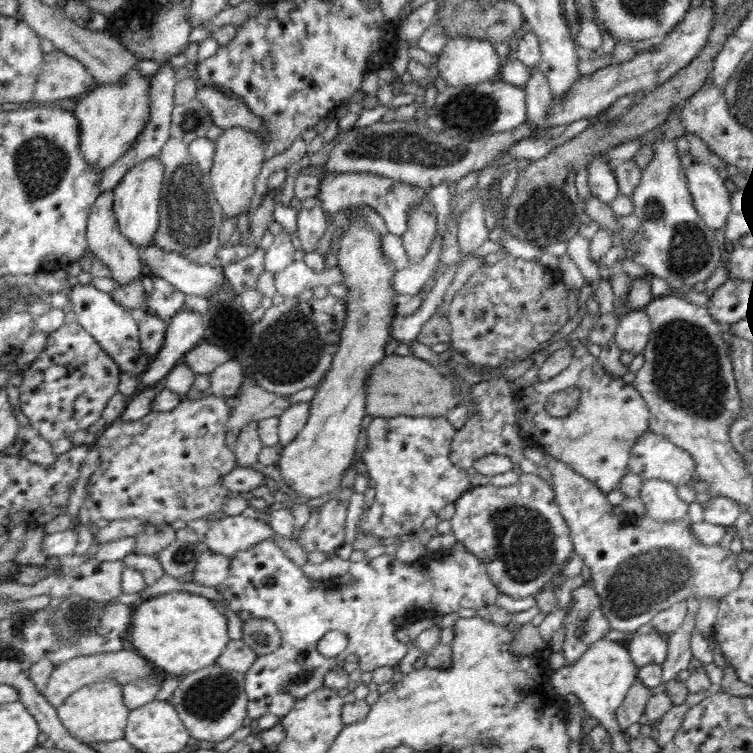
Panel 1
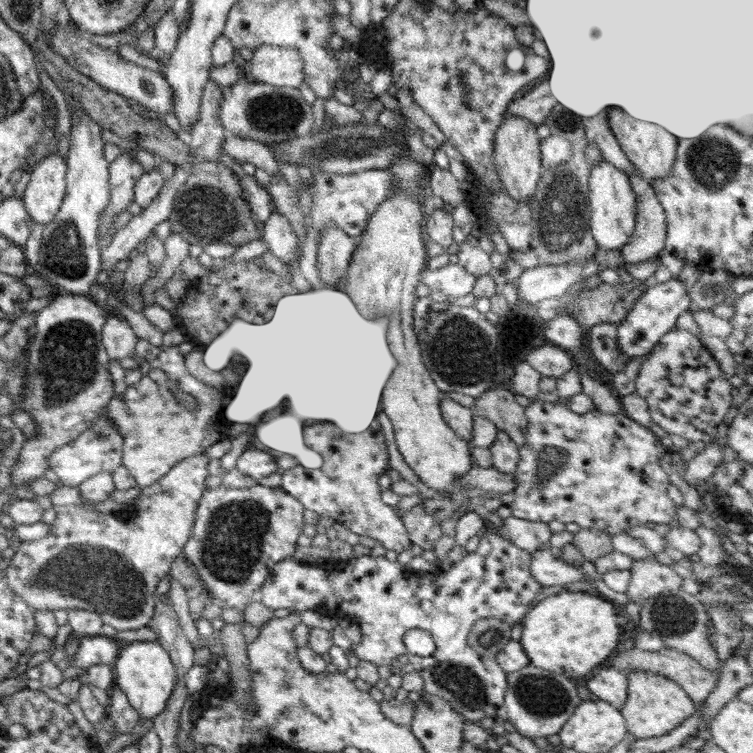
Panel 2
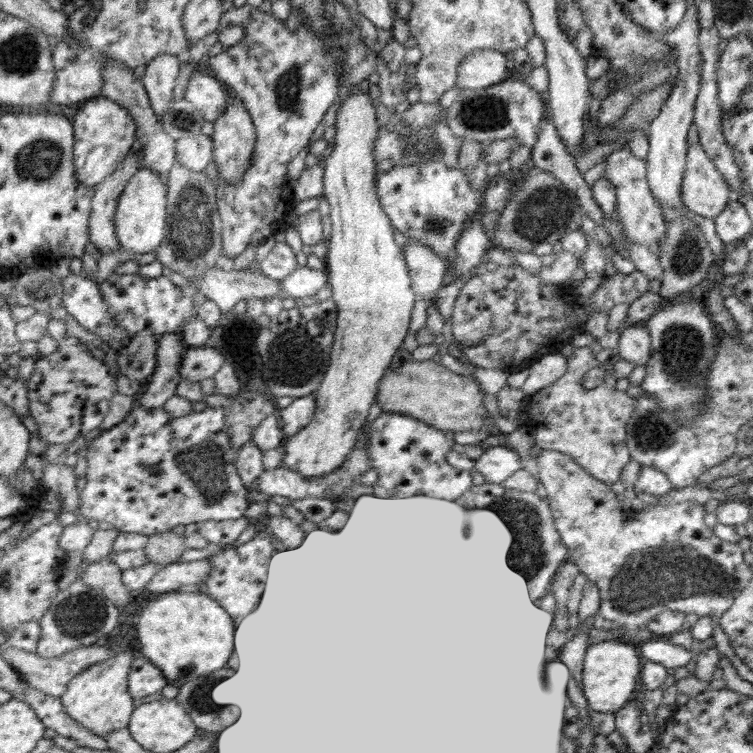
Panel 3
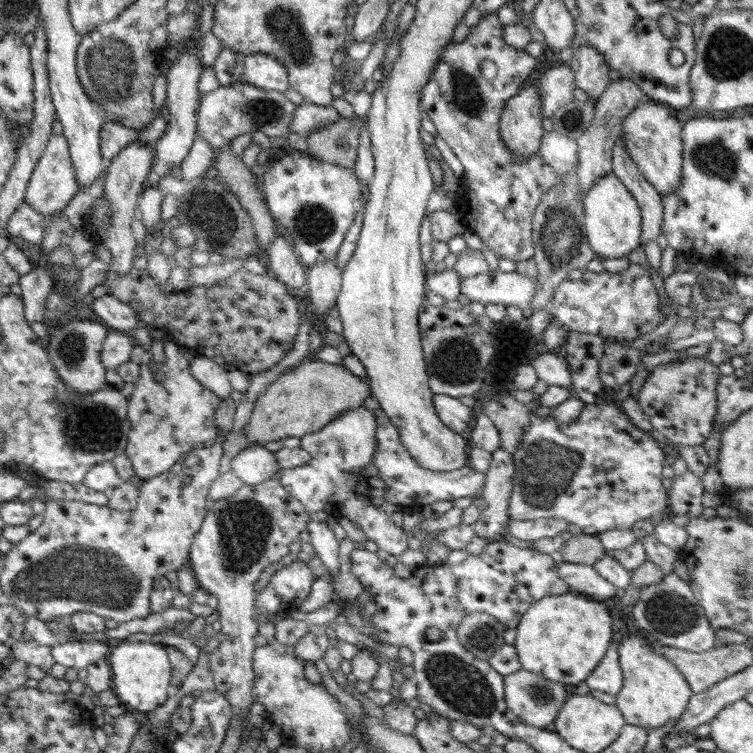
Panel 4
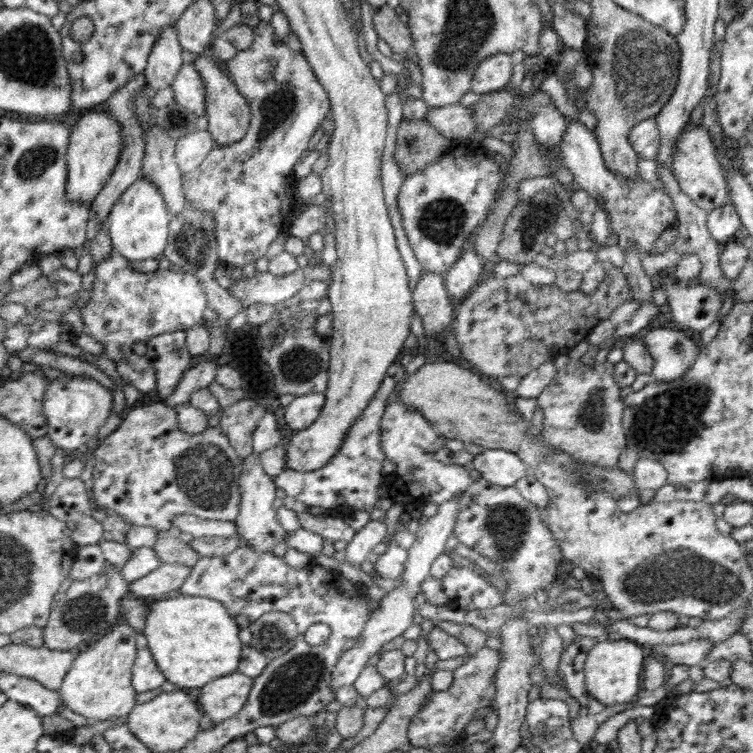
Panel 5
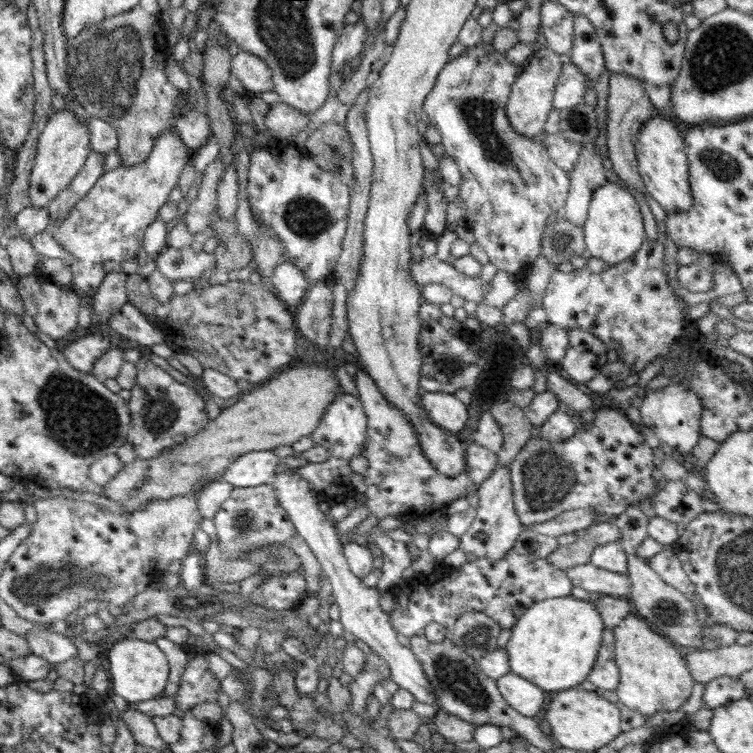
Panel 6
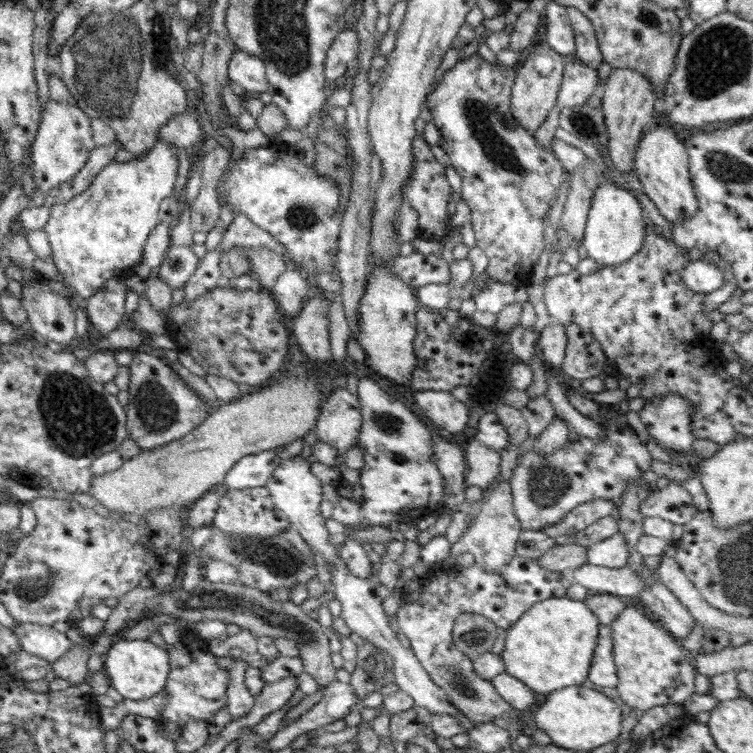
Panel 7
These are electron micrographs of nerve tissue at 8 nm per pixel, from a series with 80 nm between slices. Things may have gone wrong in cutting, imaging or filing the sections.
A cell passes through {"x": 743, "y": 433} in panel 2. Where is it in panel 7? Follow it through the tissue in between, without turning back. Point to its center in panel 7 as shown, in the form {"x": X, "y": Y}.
{"x": 739, "y": 481}

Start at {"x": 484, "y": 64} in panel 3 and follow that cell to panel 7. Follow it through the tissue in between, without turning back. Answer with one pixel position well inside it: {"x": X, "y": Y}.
{"x": 249, "y": 72}

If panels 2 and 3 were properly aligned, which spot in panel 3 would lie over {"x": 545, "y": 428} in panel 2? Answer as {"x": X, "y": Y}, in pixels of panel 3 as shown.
{"x": 207, "y": 428}

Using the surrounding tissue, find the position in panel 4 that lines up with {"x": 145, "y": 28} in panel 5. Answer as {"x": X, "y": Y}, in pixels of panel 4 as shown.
{"x": 607, "y": 28}

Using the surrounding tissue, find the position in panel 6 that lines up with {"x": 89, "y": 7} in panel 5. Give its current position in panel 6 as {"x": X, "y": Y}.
{"x": 663, "y": 7}

